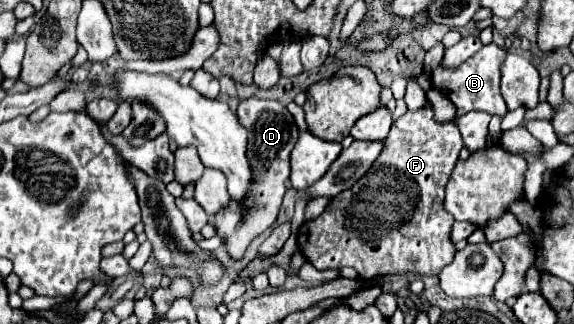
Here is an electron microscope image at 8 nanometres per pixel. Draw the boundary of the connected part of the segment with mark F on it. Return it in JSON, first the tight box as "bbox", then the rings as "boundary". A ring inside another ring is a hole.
{"bbox":[297,106,463,280],"boundary":[[[431,106],[415,114],[407,112],[405,116],[393,122],[389,136],[385,138],[383,152],[373,162],[371,170],[363,178],[359,178],[347,192],[339,192],[335,198],[329,198],[329,206],[319,218],[303,222],[297,234],[301,254],[317,270],[335,270],[341,266],[351,266],[365,280],[411,272],[423,278],[439,276],[439,272],[453,260],[457,252],[451,240],[451,228],[455,218],[451,218],[451,214],[447,214],[447,210],[443,208],[443,198],[449,174],[459,158],[461,148],[463,142],[457,126],[453,122],[437,124],[433,120]]]}

